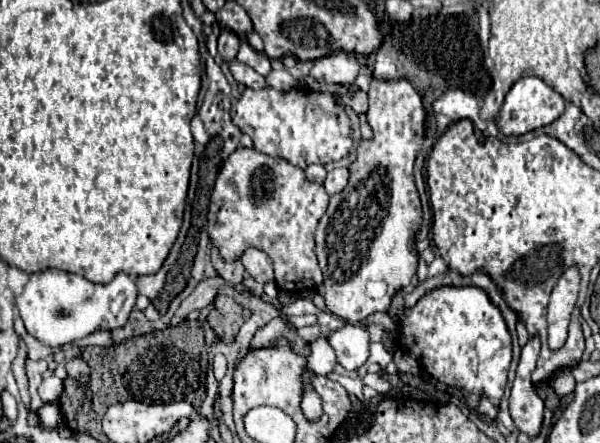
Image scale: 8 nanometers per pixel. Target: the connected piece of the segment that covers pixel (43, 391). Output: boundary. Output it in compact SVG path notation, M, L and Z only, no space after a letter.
M49 375L39 385L39 397L43 403L57 403L59 395L63 393L63 381L57 375Z

